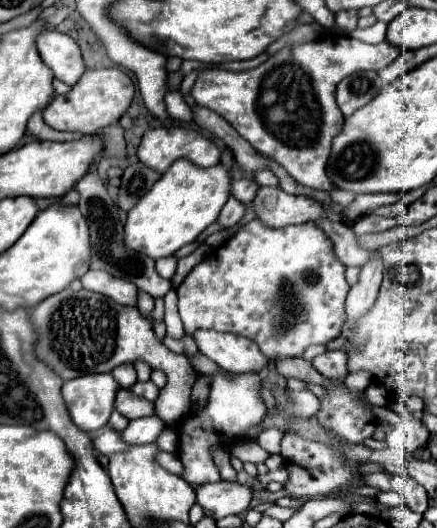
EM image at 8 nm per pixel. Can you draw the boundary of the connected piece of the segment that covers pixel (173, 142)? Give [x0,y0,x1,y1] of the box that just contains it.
[137,127,219,173]

